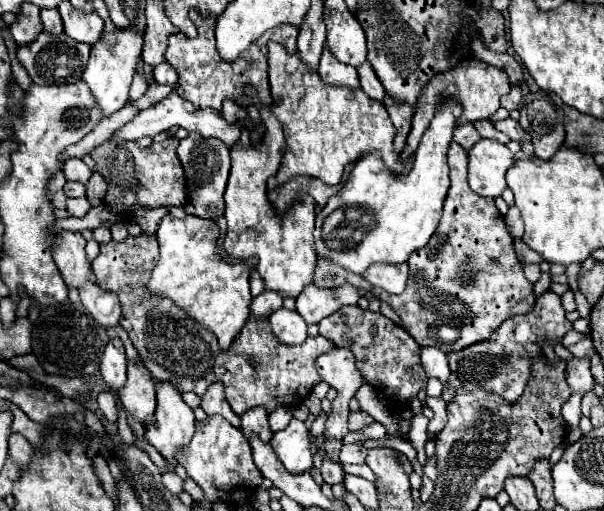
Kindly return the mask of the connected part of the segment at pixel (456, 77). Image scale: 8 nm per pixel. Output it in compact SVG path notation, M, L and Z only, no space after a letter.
M464 59L456 67L434 75L418 95L416 111L414 111L414 119L412 119L412 131L410 131L406 147L402 151L402 159L408 159L416 151L416 147L420 143L420 137L424 135L430 119L434 117L436 105L444 97L456 97L462 103L462 115L458 119L458 125L460 125L460 123L468 123L468 121L474 123L474 121L480 121L480 119L488 119L500 107L500 97L506 95L508 91L510 91L510 83L508 83L506 71L498 69L494 65L488 65L484 61L478 61L478 59Z

